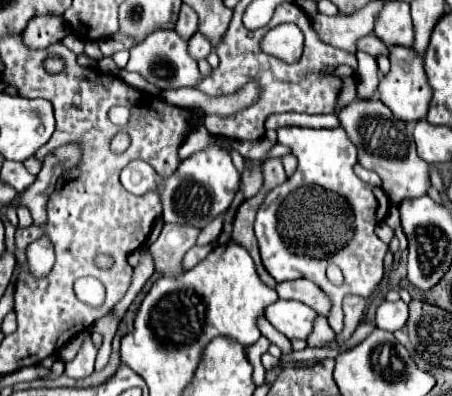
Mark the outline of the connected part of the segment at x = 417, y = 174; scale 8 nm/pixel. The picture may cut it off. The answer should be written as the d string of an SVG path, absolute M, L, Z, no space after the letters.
M354 101L348 107L344 107L338 115L344 131L350 135L352 143L360 149L358 161L362 167L372 169L382 179L382 189L392 201L404 201L404 199L416 199L428 193L430 189L430 165L424 163L424 159L418 157L414 137L410 133L410 127L406 123L400 123L394 119L392 111L384 107L380 101Z

